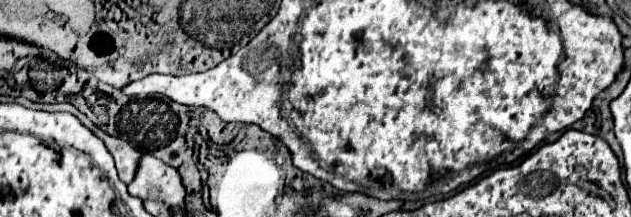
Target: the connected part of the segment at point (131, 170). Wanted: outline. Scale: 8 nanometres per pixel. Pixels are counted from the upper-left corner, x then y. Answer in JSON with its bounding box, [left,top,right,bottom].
[83,120,143,184]

